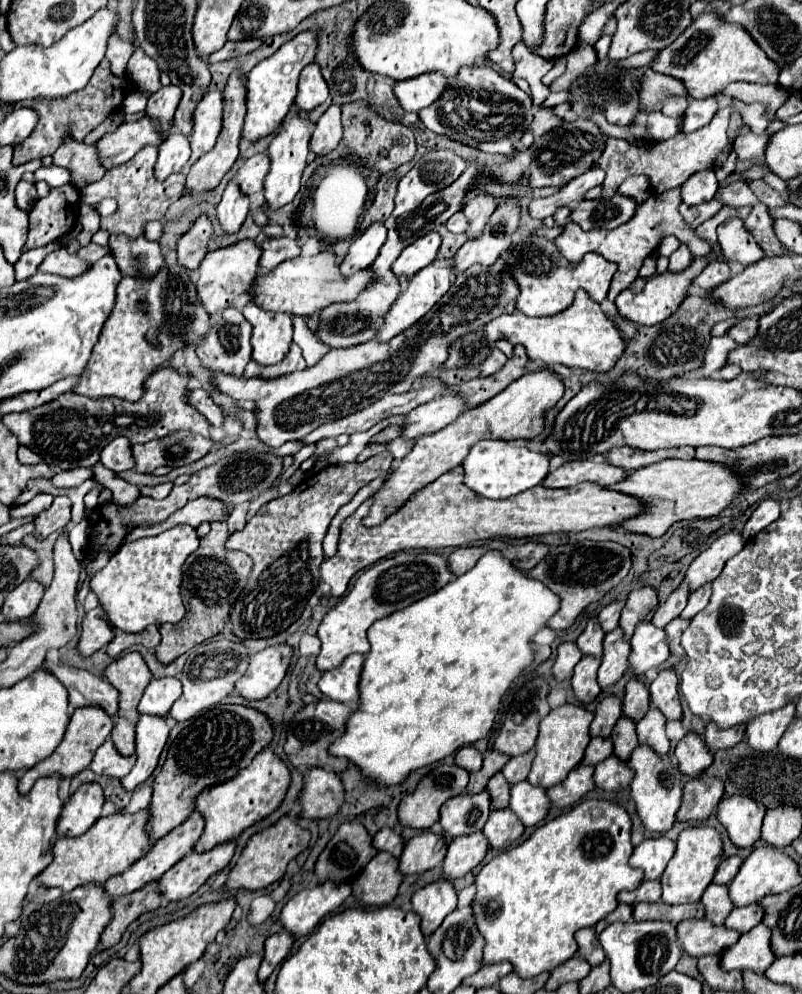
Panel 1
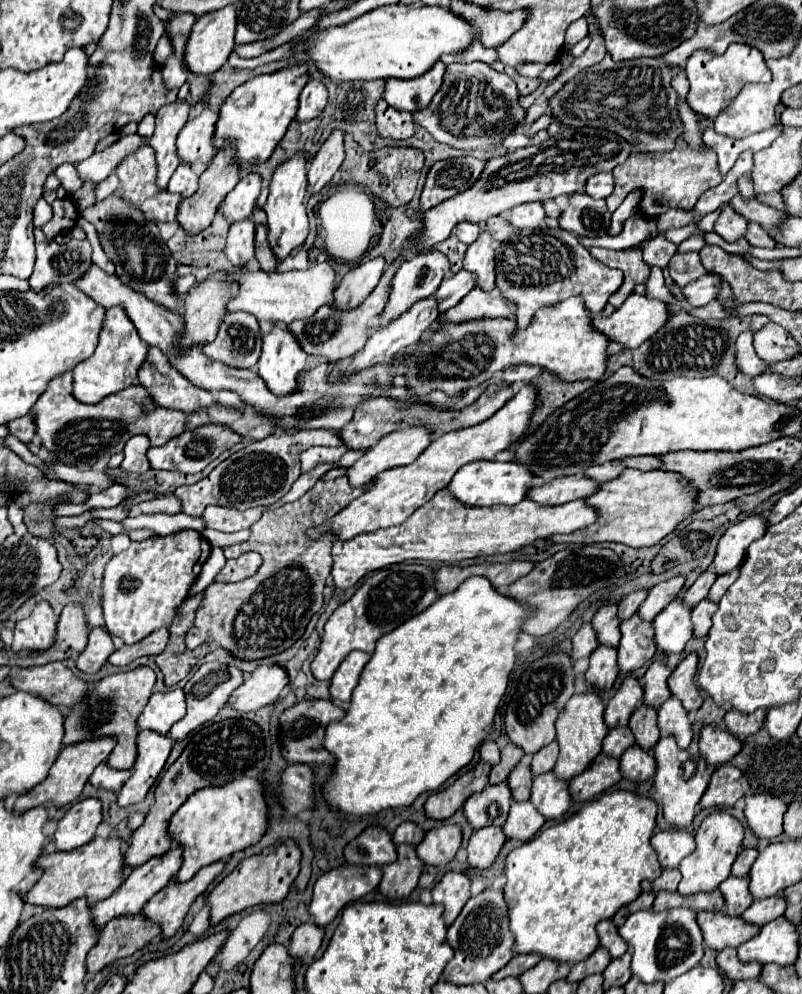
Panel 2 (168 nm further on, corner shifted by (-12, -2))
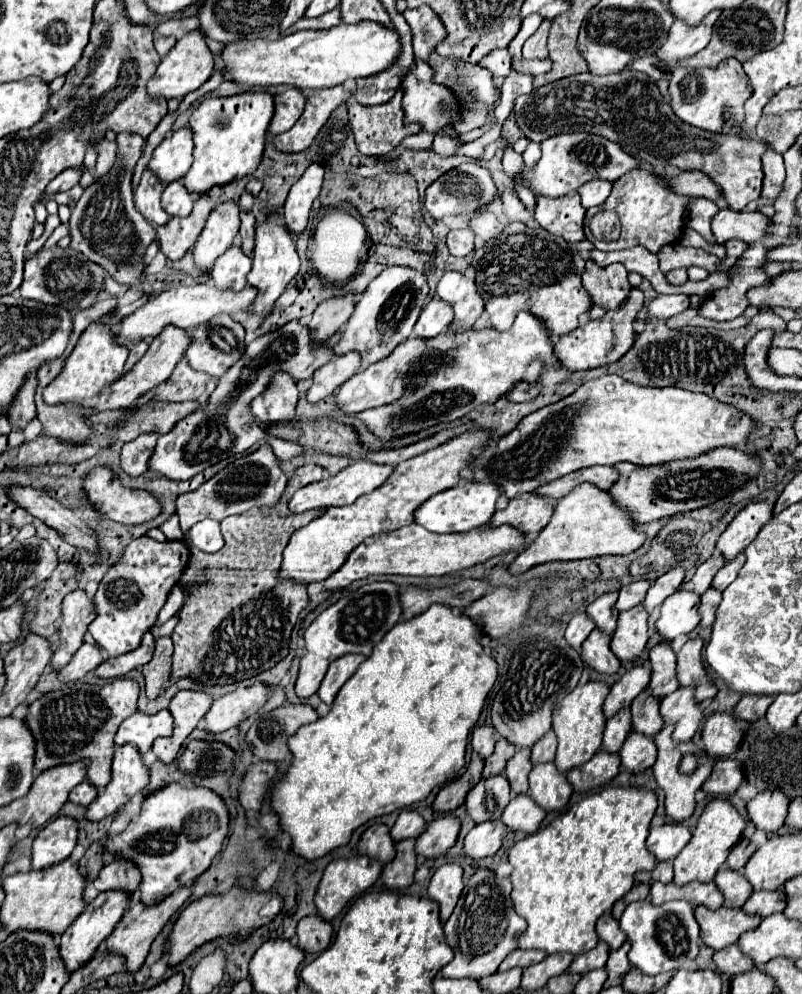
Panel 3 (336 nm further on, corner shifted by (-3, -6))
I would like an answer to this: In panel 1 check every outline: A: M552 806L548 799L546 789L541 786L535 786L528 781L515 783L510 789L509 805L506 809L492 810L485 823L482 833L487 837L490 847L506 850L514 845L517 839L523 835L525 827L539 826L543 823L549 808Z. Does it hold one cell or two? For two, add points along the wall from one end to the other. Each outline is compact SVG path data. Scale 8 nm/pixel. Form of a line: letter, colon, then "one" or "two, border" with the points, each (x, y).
A: two, border (508, 806), (516, 816), (525, 826)

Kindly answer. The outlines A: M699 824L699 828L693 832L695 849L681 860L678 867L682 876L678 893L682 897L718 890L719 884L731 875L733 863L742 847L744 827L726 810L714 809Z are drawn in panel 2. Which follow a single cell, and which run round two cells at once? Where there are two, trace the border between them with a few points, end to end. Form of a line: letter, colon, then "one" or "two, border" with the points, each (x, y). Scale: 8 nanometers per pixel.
A: one

